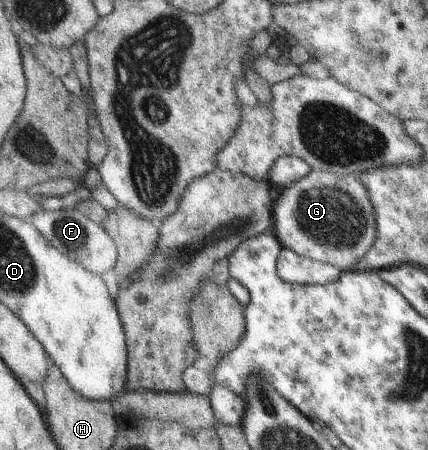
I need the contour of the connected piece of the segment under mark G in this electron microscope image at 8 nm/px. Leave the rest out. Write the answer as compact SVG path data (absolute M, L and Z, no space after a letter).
M312 170L304 178L282 192L274 206L275 224L273 228L283 247L291 248L302 256L308 256L317 261L333 264L342 271L354 271L360 268L359 262L372 247L375 247L379 224L371 192L364 181L355 175L339 175L337 172Z

